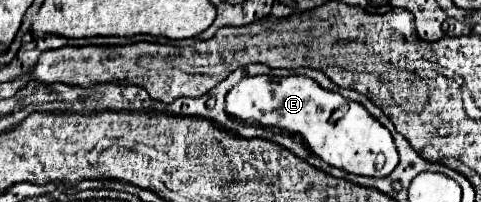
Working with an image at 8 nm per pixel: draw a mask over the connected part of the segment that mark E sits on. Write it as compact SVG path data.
M245 76L231 88L225 104L225 110L239 120L253 120L261 126L273 126L287 130L289 134L299 134L311 152L329 166L349 170L359 176L385 178L399 164L395 142L383 124L379 124L361 104L321 88L307 76Z

